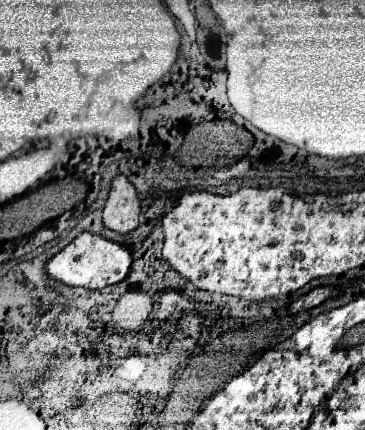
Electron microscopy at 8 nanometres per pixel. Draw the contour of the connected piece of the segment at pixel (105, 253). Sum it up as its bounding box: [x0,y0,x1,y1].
[46,233,134,289]

